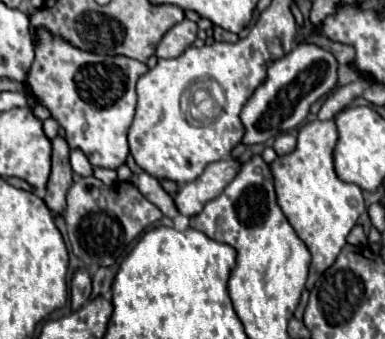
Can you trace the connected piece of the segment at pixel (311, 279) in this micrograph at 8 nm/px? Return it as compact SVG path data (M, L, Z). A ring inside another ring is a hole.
M316 119L300 129L298 145L292 153L282 155L274 163L270 163L276 181L278 205L282 207L296 235L306 243L306 247L312 253L306 289L312 289L316 279L336 261L340 249L347 243L348 233L367 209L363 190L354 183L342 181L334 171L336 143L338 131L334 119Z

